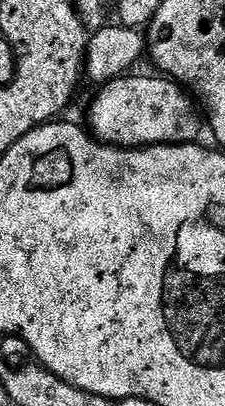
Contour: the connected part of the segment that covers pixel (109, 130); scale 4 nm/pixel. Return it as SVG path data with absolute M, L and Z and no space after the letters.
M160 75L134 76L121 76L99 90L90 111L89 125L98 139L112 146L145 147L192 143L201 138L200 131L204 126L201 112L195 100L186 91L184 93L175 80Z

